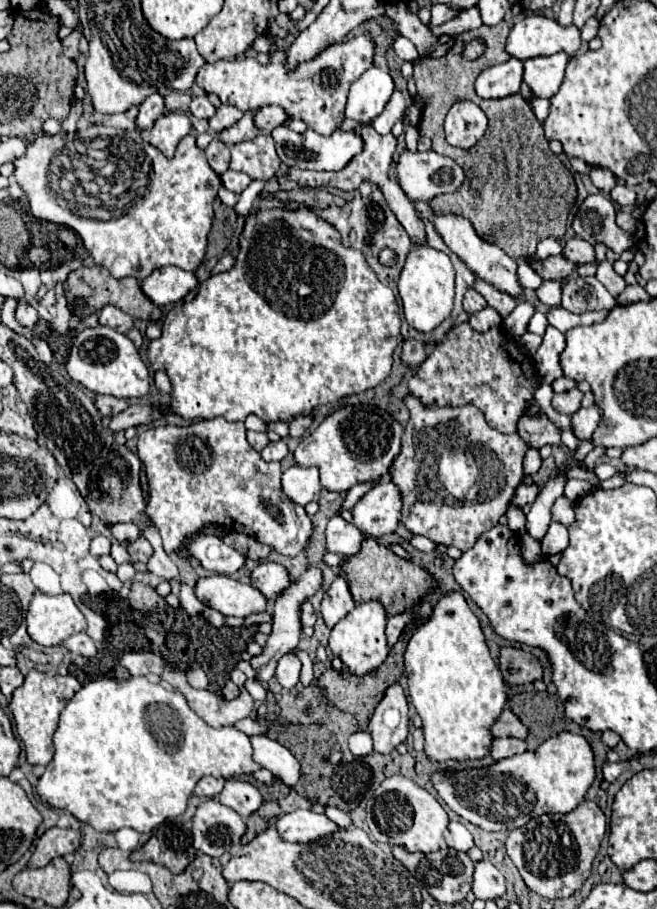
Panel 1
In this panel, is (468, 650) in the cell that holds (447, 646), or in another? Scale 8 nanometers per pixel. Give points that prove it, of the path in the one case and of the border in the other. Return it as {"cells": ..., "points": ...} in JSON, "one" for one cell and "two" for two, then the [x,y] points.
{"cells":"one","points":[[459,657]]}

